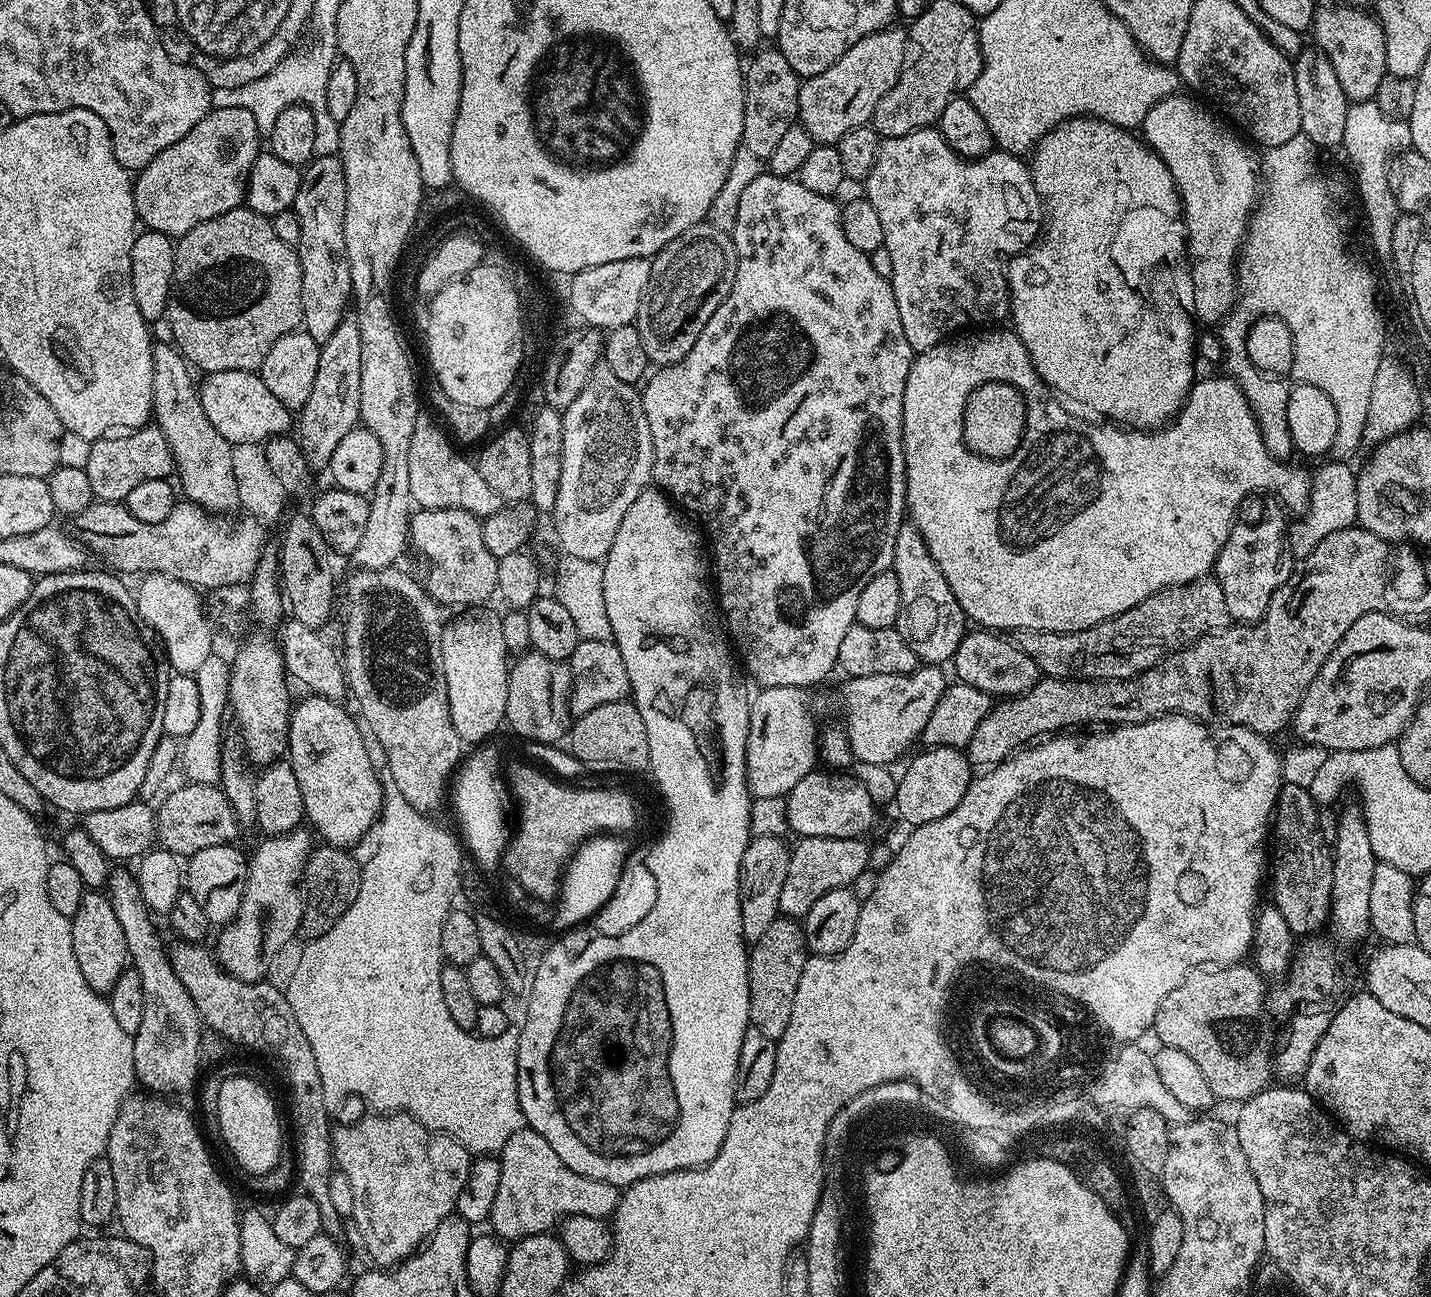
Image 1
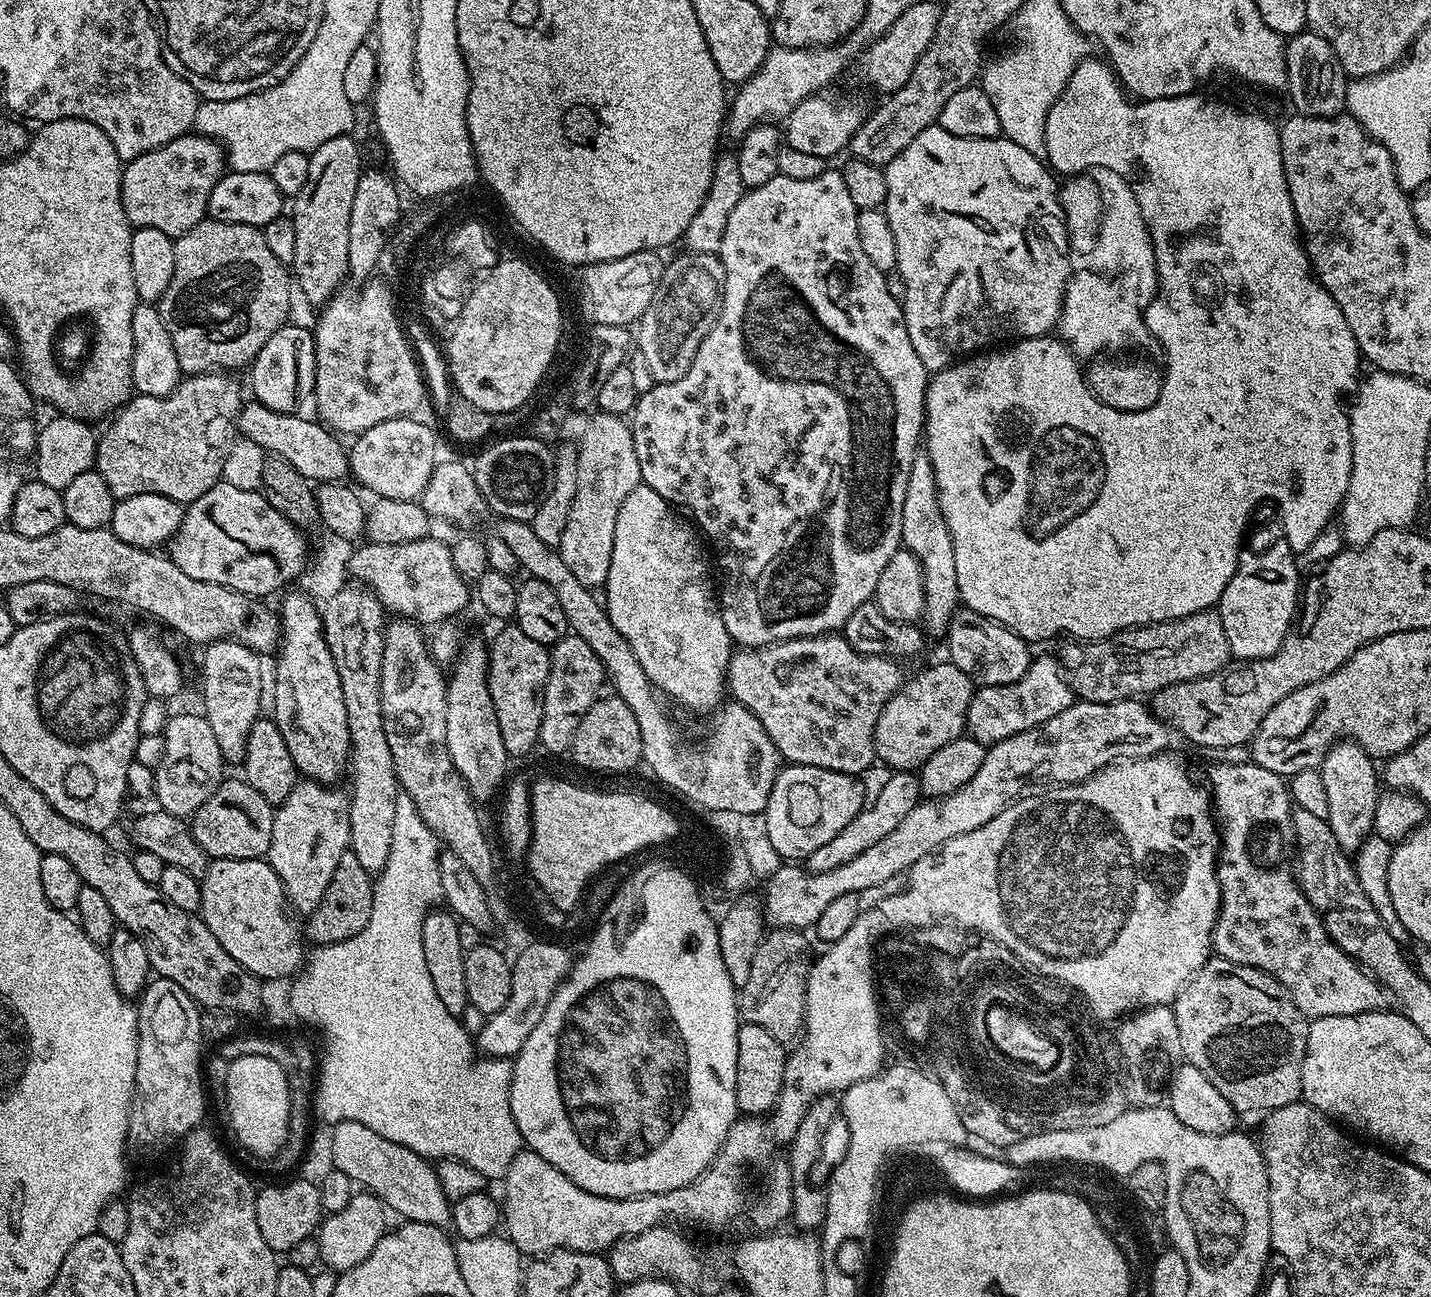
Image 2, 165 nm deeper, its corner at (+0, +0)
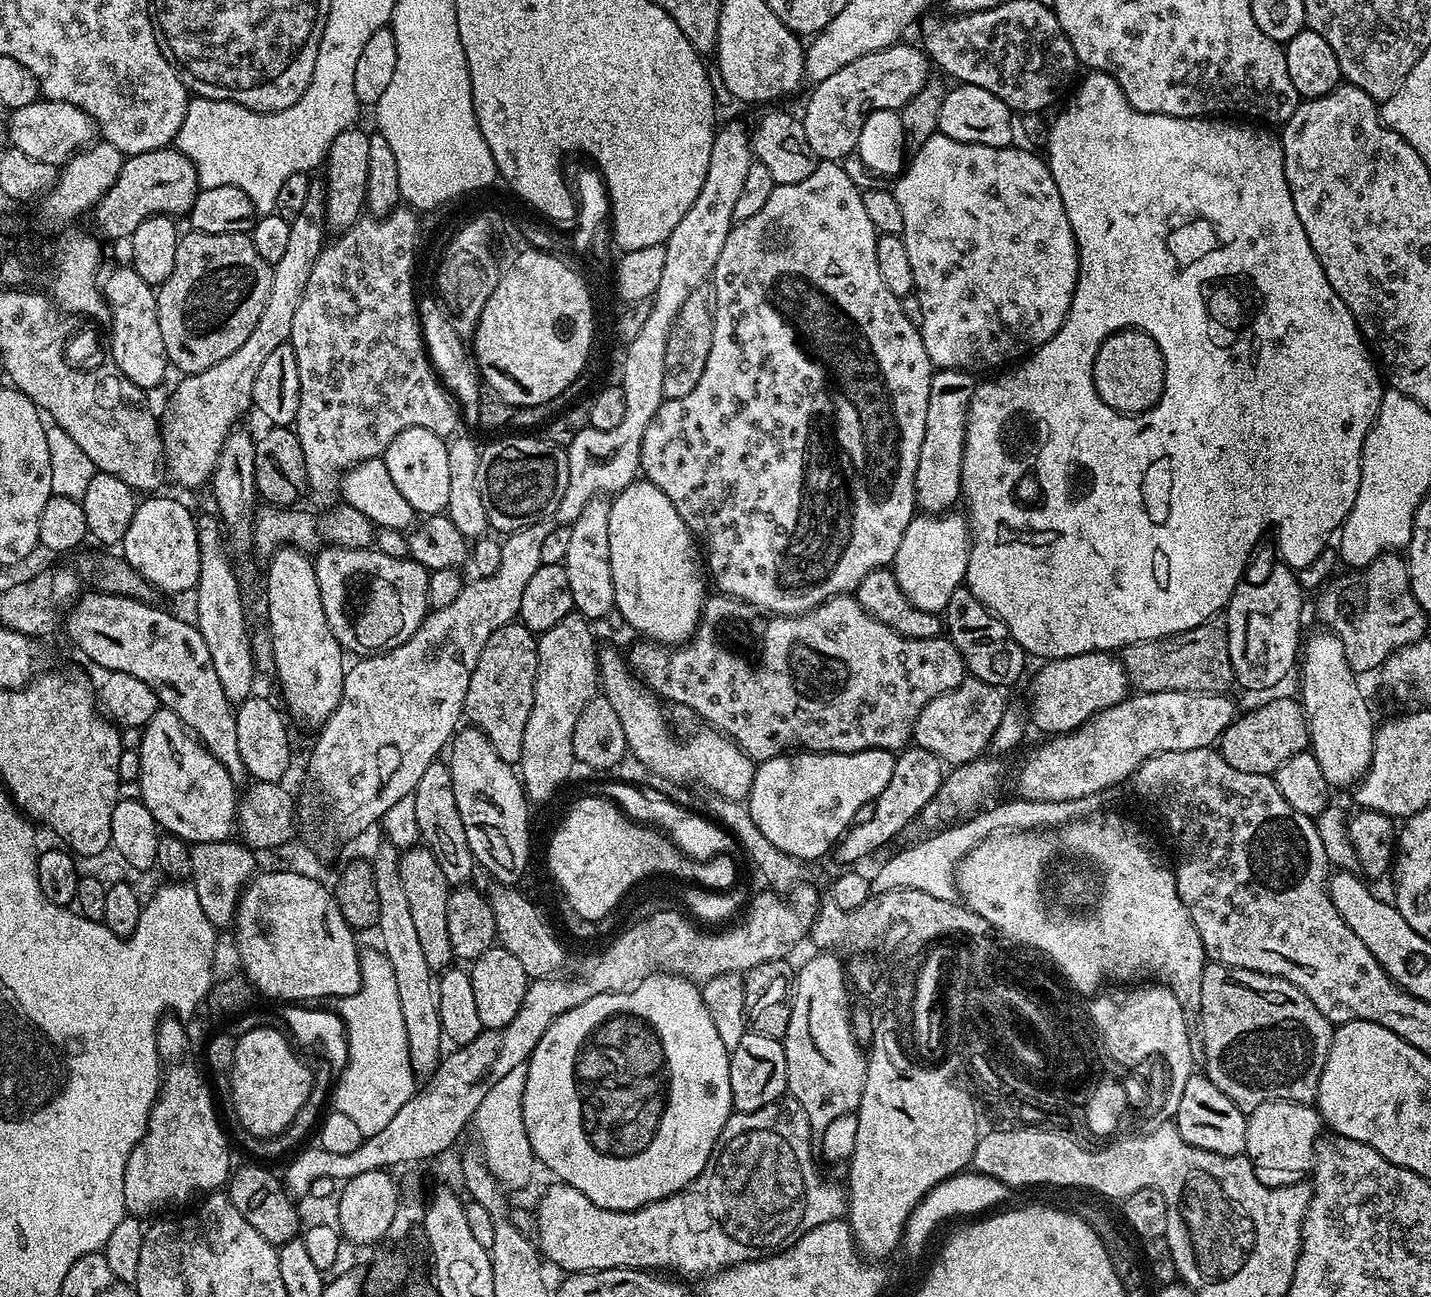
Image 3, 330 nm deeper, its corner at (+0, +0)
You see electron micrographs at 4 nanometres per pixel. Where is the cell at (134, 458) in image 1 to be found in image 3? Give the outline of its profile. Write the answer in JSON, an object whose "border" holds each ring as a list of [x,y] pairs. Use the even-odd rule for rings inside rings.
{"border":[[[316,178],[312,180],[310,192],[306,194],[306,203],[298,210],[298,214],[294,214],[294,218],[288,221],[290,228],[290,235],[287,240],[286,251],[283,252],[282,258],[276,264],[272,265],[272,277],[270,278],[270,298],[266,298],[266,306],[262,310],[262,315],[258,317],[258,323],[254,326],[254,330],[250,334],[250,338],[246,338],[246,342],[242,342],[242,346],[238,346],[238,350],[234,350],[234,354],[230,354],[230,358],[222,358],[222,362],[218,362],[214,366],[210,366],[210,370],[202,370],[193,376],[185,375],[184,380],[172,392],[172,397],[168,400],[168,409],[165,410],[164,416],[162,412],[162,423],[160,424],[160,435],[164,438],[164,467],[166,469],[166,476],[169,481],[173,480],[176,484],[181,484],[184,488],[200,488],[209,483],[212,478],[212,471],[216,469],[218,462],[218,454],[222,454],[222,446],[226,442],[226,438],[237,427],[236,424],[245,419],[252,408],[252,395],[254,394],[254,378],[258,378],[258,370],[262,366],[262,362],[266,362],[267,356],[274,350],[278,350],[278,346],[289,343],[292,339],[292,327],[294,326],[294,314],[298,311],[298,305],[302,302],[302,290],[306,290],[306,282],[310,279],[310,274],[314,270],[314,262],[318,258],[320,251],[324,249],[326,243],[326,225],[324,219],[326,218],[326,190],[324,189],[323,179]]]}

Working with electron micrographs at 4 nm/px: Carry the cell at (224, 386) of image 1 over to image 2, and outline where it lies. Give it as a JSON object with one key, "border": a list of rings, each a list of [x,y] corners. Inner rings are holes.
{"border":[[[255,402],[245,403],[240,410],[240,423],[238,432],[243,439],[256,443],[265,453],[273,456],[280,456],[286,462],[290,462],[290,466],[294,466],[294,470],[298,470],[298,474],[302,474],[309,482],[340,482],[349,475],[348,454],[345,445],[340,445],[335,435],[323,424],[315,419],[303,420],[303,415],[289,414],[287,412],[275,412],[266,406]]]}

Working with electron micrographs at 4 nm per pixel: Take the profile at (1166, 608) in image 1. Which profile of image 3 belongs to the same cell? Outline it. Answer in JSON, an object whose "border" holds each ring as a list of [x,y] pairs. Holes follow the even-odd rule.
{"border":[[[1213,618],[1194,626],[1194,630],[1132,644],[1123,649],[1122,659],[1128,672],[1129,685],[1137,693],[1186,690],[1224,694],[1229,691],[1228,687],[1233,687],[1234,684],[1228,626],[1220,618]]]}

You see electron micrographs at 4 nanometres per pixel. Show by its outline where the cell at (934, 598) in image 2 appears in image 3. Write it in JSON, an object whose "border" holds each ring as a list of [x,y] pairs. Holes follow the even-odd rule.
{"border":[[[942,368],[932,373],[930,402],[926,406],[926,434],[918,454],[916,471],[916,506],[924,514],[944,514],[955,500],[961,499],[960,479],[964,461],[966,426],[972,395],[977,381],[973,373],[959,372],[956,368]]]}

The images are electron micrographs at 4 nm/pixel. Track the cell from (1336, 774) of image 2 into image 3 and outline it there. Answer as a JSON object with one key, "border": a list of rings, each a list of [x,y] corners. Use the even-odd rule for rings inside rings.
{"border":[[[1320,630],[1305,639],[1298,656],[1300,693],[1304,719],[1308,721],[1310,751],[1322,775],[1333,789],[1348,788],[1360,783],[1372,757],[1374,723],[1368,700],[1360,689],[1357,673],[1352,671],[1346,658],[1344,643],[1331,630]]]}

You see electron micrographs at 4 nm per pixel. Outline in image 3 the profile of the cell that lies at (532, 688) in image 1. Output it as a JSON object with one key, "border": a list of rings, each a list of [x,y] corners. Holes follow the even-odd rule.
{"border":[[[513,622],[498,626],[482,654],[478,654],[478,666],[470,674],[470,686],[466,686],[464,716],[473,728],[482,730],[498,750],[498,758],[507,764],[519,765],[522,754],[522,734],[526,734],[526,721],[530,719],[530,706],[534,706],[534,682],[538,670],[537,633],[525,624]]]}

